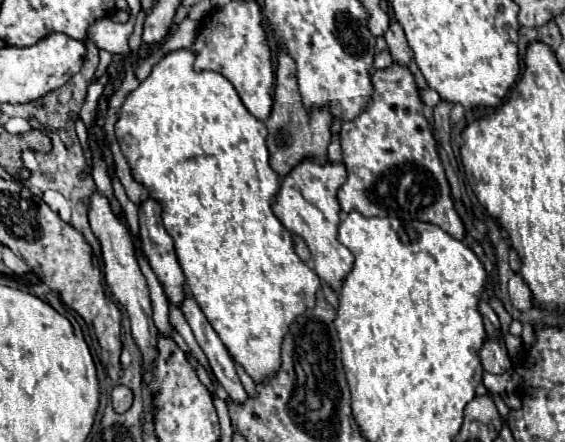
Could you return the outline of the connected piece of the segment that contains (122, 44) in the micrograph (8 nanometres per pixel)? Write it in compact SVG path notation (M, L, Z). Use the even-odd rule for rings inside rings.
M104 17L100 21L96 21L90 29L88 29L88 39L98 47L98 49L106 49L108 53L122 53L126 55L130 51L128 47L128 37L134 29L134 23L114 23L110 17Z

